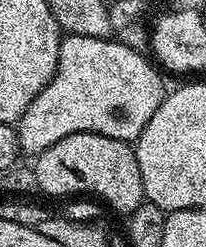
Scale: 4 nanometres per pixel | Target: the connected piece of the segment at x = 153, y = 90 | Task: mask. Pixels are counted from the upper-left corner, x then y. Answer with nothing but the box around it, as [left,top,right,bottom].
[16,35,165,158]

